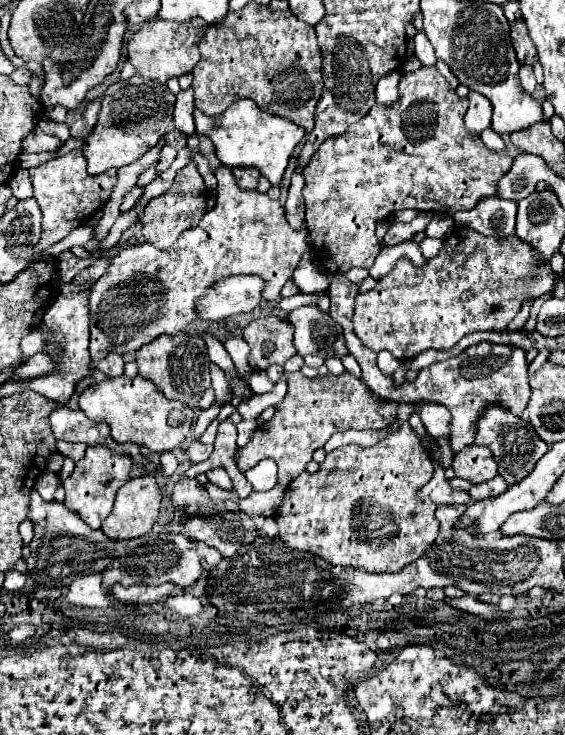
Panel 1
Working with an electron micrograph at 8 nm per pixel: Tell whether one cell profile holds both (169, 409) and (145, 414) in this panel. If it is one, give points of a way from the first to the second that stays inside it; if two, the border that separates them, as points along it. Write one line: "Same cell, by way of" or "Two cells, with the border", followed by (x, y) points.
Same cell, by way of (157, 413)

